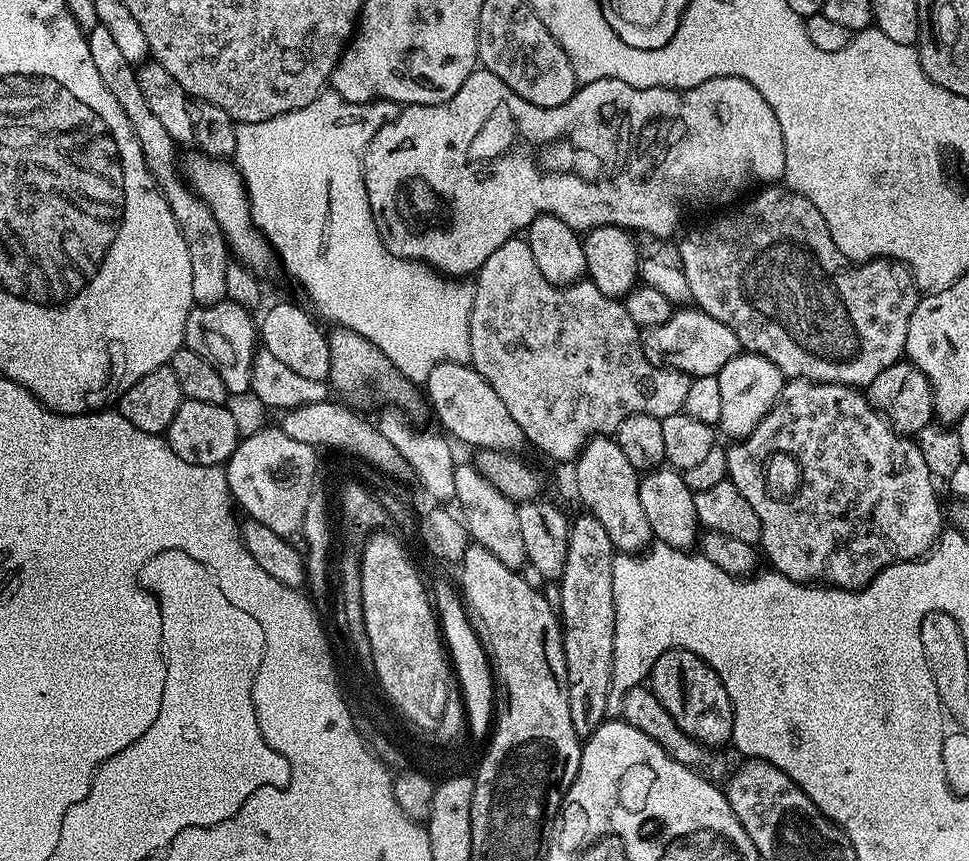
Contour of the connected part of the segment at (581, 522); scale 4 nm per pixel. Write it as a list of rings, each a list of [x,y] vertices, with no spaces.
[[[583,514],[573,519],[568,533],[568,553],[564,563],[564,573],[558,585],[561,604],[558,616],[562,621],[564,637],[564,657],[568,671],[568,701],[570,702],[570,722],[574,722],[576,735],[581,738],[591,736],[592,731],[603,724],[609,715],[608,691],[612,688],[612,646],[614,644],[614,596],[612,594],[612,558],[614,549],[610,534],[606,534],[602,522],[591,514]]]

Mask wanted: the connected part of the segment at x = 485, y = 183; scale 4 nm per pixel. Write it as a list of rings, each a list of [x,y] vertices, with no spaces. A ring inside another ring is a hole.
[[[477,70],[470,74],[470,78],[466,78],[466,82],[462,82],[462,90],[458,90],[454,98],[443,100],[440,104],[409,104],[401,107],[398,118],[382,126],[382,130],[378,130],[374,138],[370,138],[364,151],[366,194],[370,198],[370,210],[379,222],[385,246],[398,257],[427,262],[435,271],[448,278],[464,278],[479,272],[486,258],[490,258],[490,254],[494,254],[498,246],[523,233],[538,216],[557,216],[559,220],[567,220],[568,225],[577,230],[591,230],[602,226],[625,230],[648,228],[649,237],[668,238],[673,235],[672,228],[680,224],[680,212],[686,211],[688,207],[728,204],[735,196],[743,197],[744,188],[755,189],[761,182],[780,182],[783,178],[782,126],[776,124],[776,115],[768,107],[766,98],[762,98],[762,94],[754,90],[754,86],[733,76],[714,78],[710,84],[699,84],[687,90],[641,90],[607,79],[583,85],[582,90],[577,90],[559,108],[543,108],[520,98],[494,74],[487,70]]]

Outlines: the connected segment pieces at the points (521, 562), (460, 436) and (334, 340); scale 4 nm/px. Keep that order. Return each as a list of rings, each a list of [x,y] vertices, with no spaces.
[[[457,463],[454,468],[454,490],[456,491],[455,499],[460,500],[464,507],[462,521],[467,528],[469,537],[475,543],[482,545],[502,566],[520,570],[526,564],[526,546],[522,546],[522,530],[518,530],[518,514],[516,513],[517,505],[502,490],[494,490],[482,474],[478,474],[475,463],[468,464]]]
[[[442,362],[434,366],[426,381],[427,388],[432,412],[440,419],[441,426],[445,428],[443,431],[453,441],[461,440],[462,443],[469,444],[472,450],[489,448],[492,452],[513,454],[519,453],[520,447],[525,447],[522,430],[518,422],[510,418],[502,398],[498,398],[498,394],[494,394],[494,388],[482,378],[482,374],[475,372],[468,364]]]
[[[333,327],[327,333],[328,349],[330,350],[330,370],[328,380],[331,387],[340,392],[360,392],[369,384],[388,406],[405,406],[416,400],[417,385],[407,380],[405,376],[366,338],[362,338],[349,328]]]

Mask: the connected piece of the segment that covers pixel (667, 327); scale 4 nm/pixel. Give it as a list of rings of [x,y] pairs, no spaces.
[[[684,310],[673,311],[665,324],[654,326],[643,333],[642,347],[651,364],[684,372],[690,378],[715,376],[722,366],[726,366],[726,362],[730,362],[730,358],[740,355],[740,339],[734,330],[730,330],[730,326],[722,326],[718,318],[710,318],[710,314],[699,310],[680,311]]]

